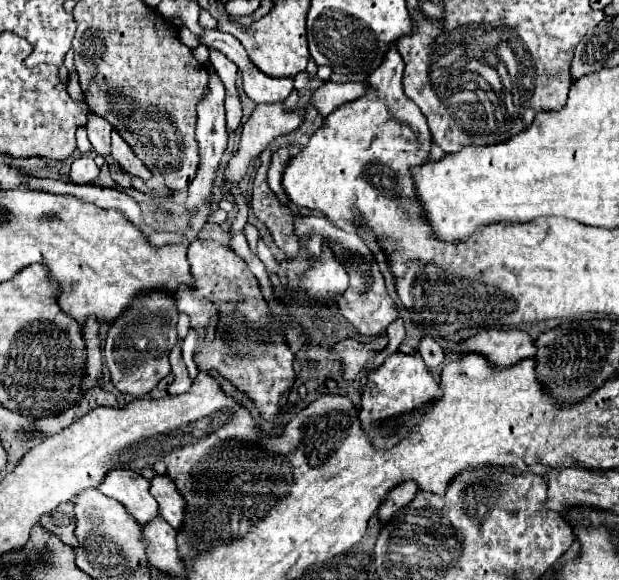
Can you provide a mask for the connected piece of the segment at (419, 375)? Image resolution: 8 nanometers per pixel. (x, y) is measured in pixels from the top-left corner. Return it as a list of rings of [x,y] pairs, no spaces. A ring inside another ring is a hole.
[[[401,352],[391,354],[377,370],[373,370],[369,374],[369,382],[361,396],[361,412],[359,412],[361,428],[367,434],[367,438],[371,440],[373,448],[377,448],[377,450],[393,448],[405,436],[385,436],[385,432],[381,432],[379,426],[383,426],[385,420],[395,422],[395,418],[399,418],[399,416],[403,418],[405,414],[427,408],[433,400],[439,400],[439,398],[441,398],[439,384],[431,376],[431,372],[427,370],[427,366],[419,354],[401,354]]]

